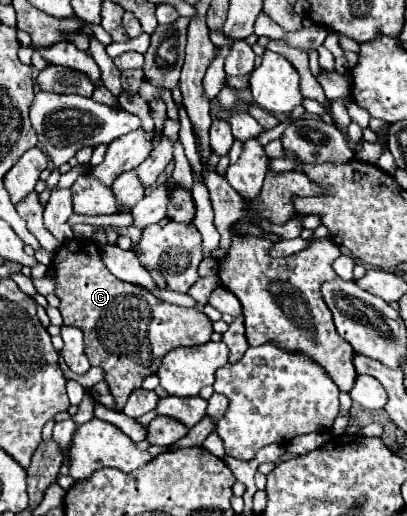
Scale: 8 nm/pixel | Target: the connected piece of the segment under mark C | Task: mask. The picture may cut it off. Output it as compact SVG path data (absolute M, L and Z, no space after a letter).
M72 239L64 243L54 253L52 269L56 273L56 295L62 301L60 313L62 313L64 325L74 325L82 329L86 357L92 365L98 365L106 371L106 383L110 385L110 391L118 403L118 409L122 409L124 403L128 401L128 395L142 385L144 377L158 371L160 361L168 351L172 351L178 345L202 345L210 341L210 335L214 333L212 321L198 307L186 309L186 307L162 303L146 289L116 279L102 263L100 247L90 239Z

